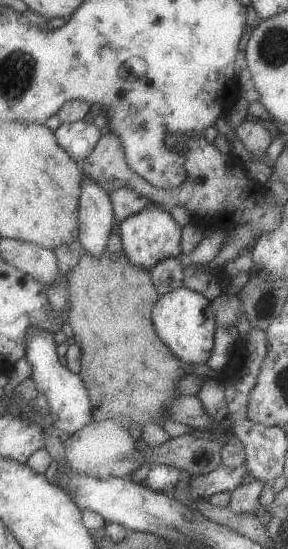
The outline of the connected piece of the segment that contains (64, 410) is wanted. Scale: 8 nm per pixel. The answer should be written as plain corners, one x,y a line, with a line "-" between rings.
32,329
26,337
26,359
32,365
32,378
37,389
44,393
48,403
54,429
69,436
78,433
84,425
93,420
93,405
90,402
90,393
79,374
71,372
58,355
56,340
52,332
44,329

